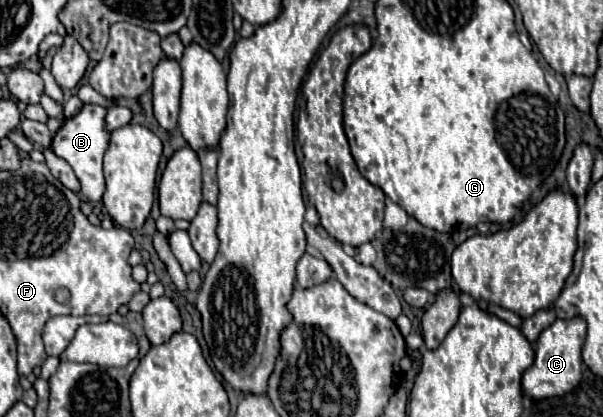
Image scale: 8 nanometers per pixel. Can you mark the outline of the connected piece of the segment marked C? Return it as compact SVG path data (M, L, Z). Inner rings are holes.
M579 317L571 321L557 319L553 325L549 325L535 343L533 365L523 373L523 379L521 379L523 393L533 401L547 399L547 397L561 397L565 393L571 393L581 381L581 365L583 365L581 349L583 349L585 337L587 337L587 325Z

